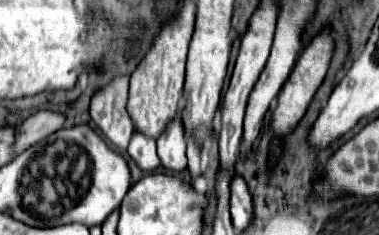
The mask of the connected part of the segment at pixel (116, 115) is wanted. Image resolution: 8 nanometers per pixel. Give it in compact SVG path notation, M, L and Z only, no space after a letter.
M127 75L117 77L103 91L95 93L95 97L91 101L93 123L121 151L127 149L131 135L133 135L133 123L125 109L127 87L129 87L129 77Z

